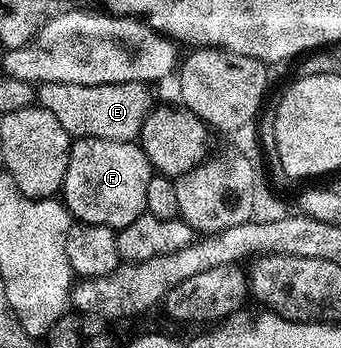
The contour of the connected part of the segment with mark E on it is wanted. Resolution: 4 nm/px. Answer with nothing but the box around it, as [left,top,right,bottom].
[36,82,152,141]

